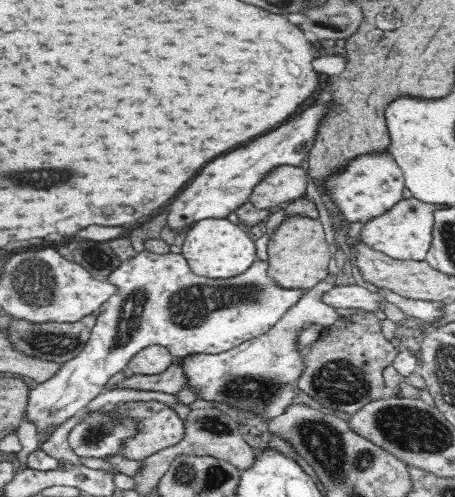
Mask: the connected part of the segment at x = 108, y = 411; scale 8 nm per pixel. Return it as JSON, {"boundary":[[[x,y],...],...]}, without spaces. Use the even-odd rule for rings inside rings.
{"boundary":[[[105,405],[96,412],[90,412],[86,420],[82,420],[78,426],[70,430],[67,444],[76,453],[77,457],[82,458],[103,458],[123,456],[126,452],[126,442],[134,438],[140,429],[138,429],[138,419],[124,417],[120,413],[119,405]]]}

